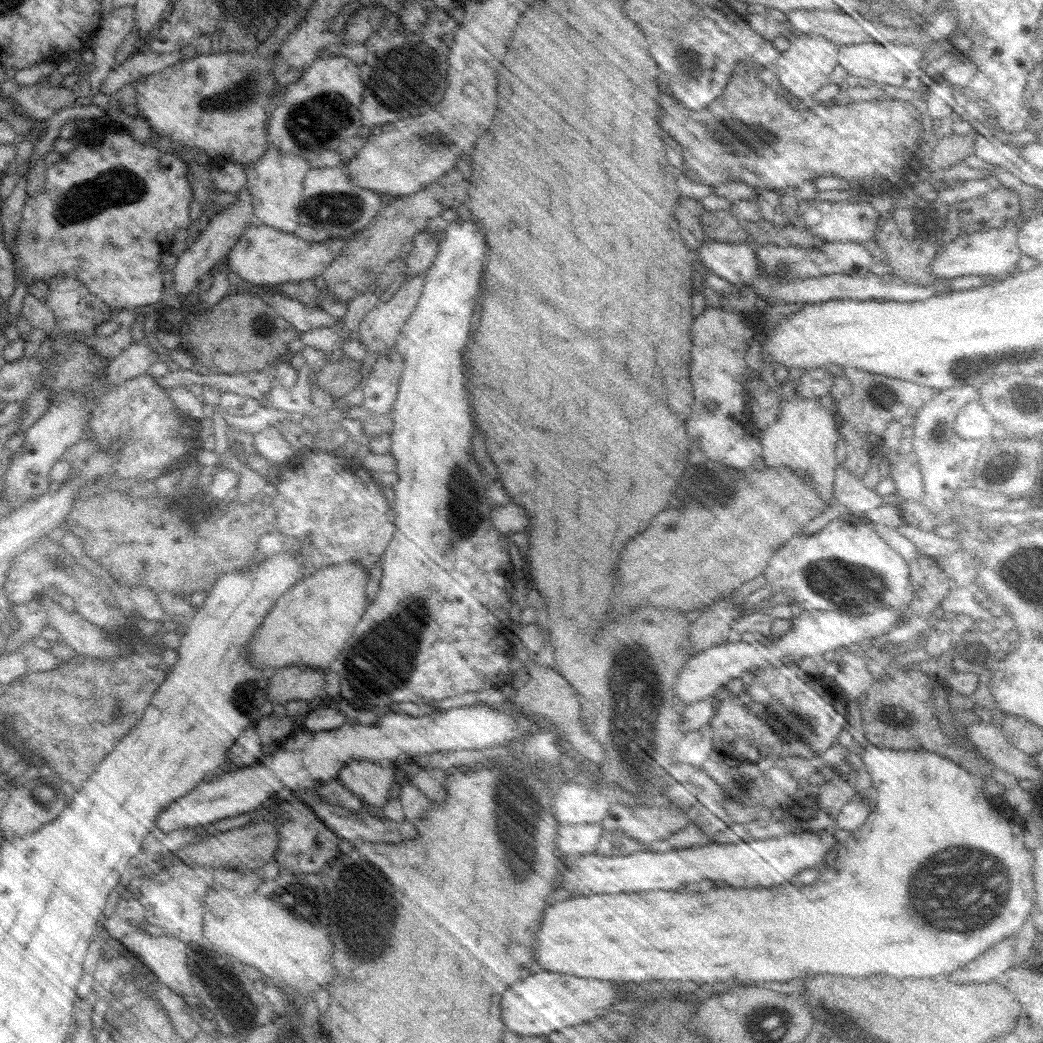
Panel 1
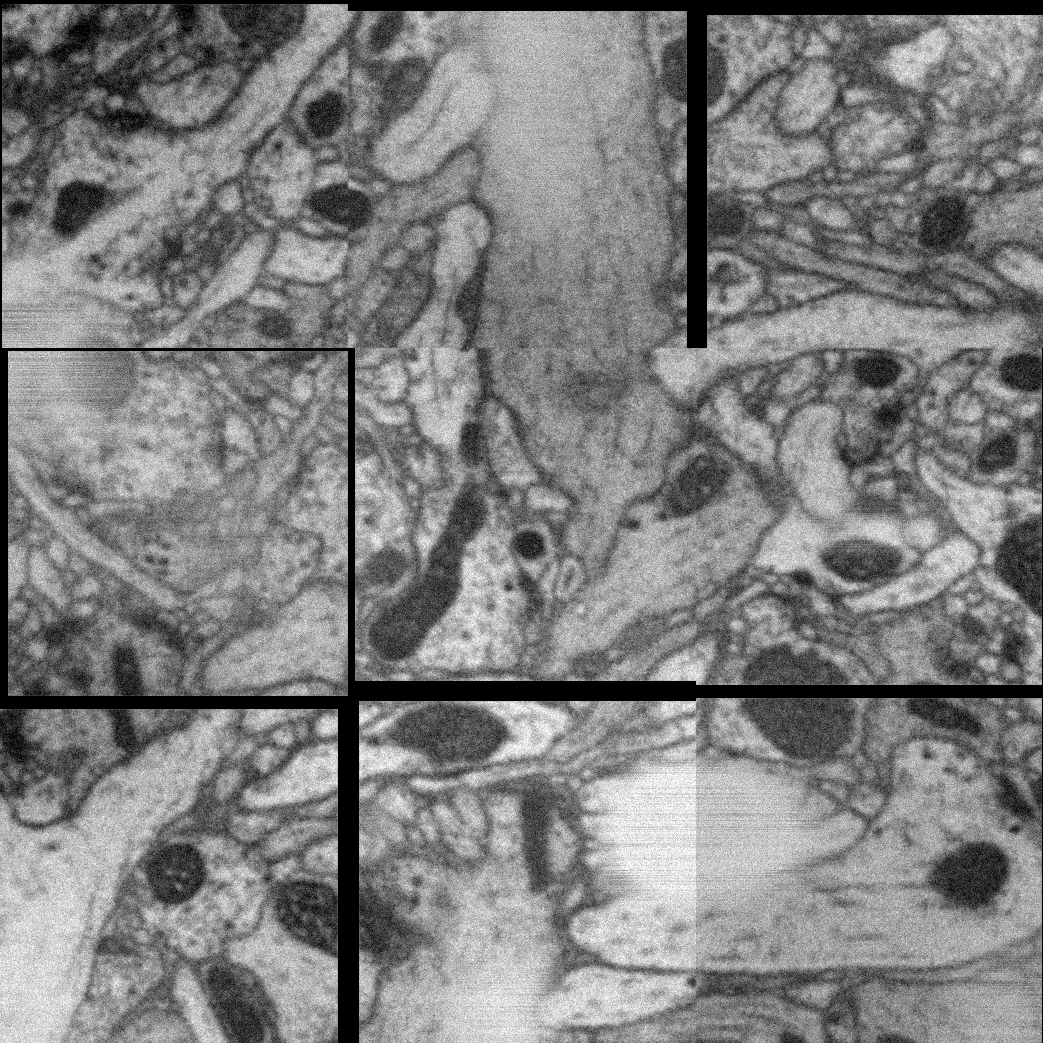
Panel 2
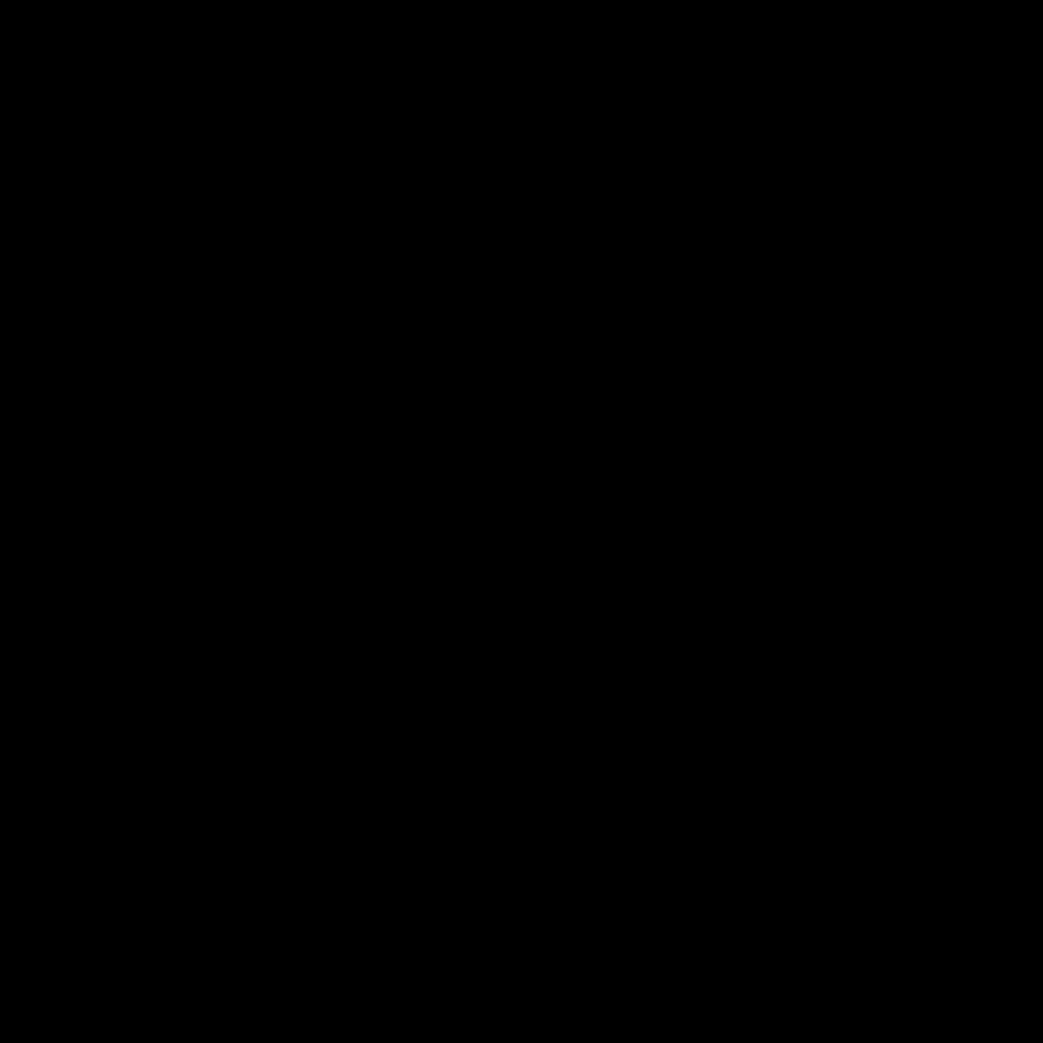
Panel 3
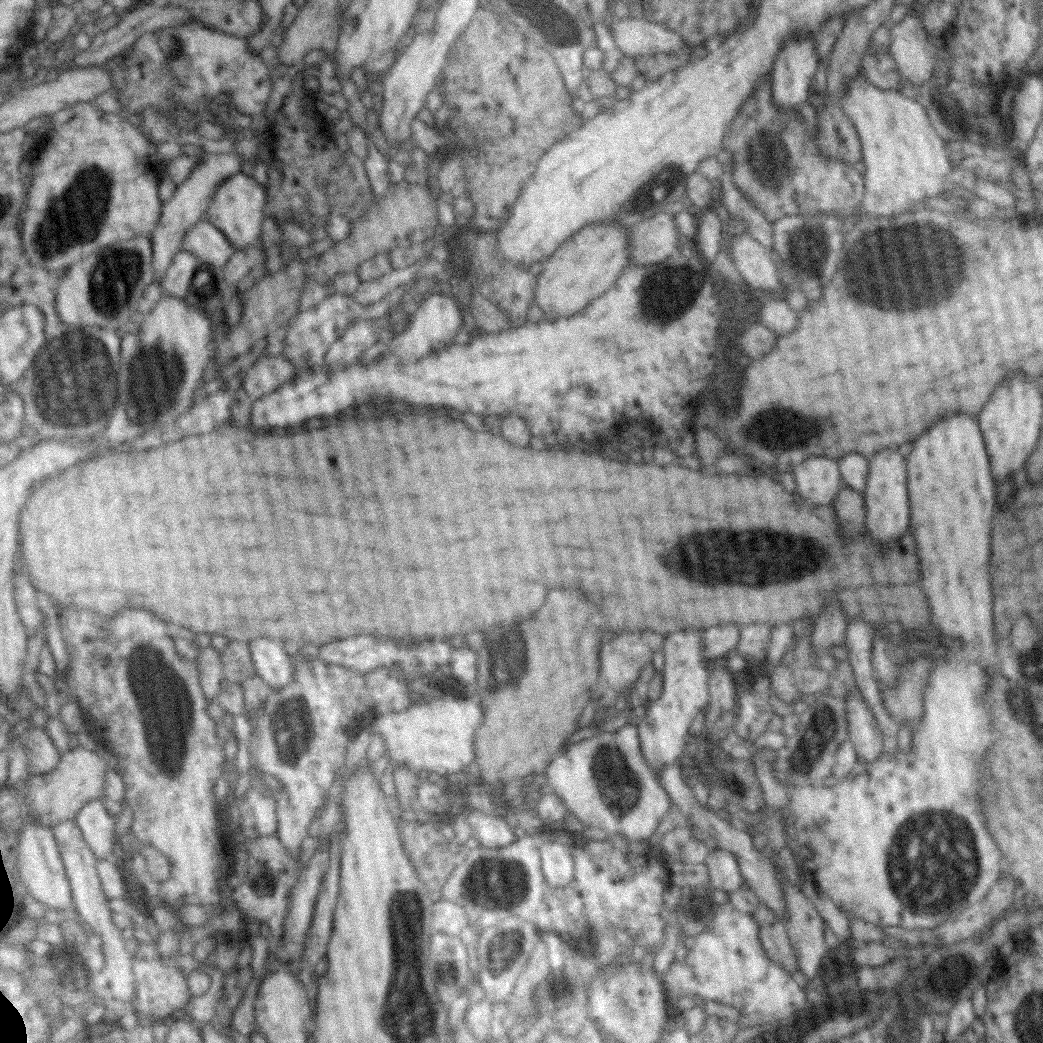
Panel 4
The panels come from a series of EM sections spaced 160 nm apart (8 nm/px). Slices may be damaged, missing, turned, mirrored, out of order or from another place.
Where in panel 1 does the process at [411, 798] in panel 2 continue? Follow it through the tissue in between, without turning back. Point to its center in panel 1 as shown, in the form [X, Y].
[372, 784]

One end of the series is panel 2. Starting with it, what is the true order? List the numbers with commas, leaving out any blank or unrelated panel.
2, 1, 4

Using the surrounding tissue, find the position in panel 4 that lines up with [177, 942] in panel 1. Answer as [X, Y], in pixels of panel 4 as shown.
[919, 78]

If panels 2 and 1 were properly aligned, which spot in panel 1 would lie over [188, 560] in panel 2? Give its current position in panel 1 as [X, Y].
[172, 563]

